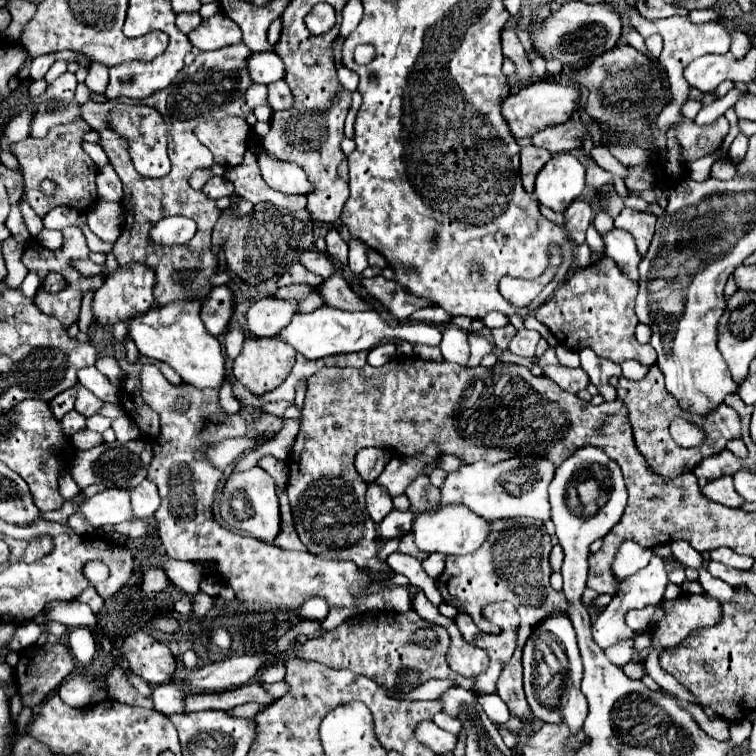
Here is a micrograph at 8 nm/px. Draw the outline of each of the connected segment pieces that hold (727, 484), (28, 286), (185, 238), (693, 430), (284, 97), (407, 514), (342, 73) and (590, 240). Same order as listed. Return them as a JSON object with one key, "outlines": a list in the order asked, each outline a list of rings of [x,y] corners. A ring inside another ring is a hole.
{"outlines":[[[[718,478],[718,480],[712,480],[708,482],[706,486],[702,486],[702,494],[714,502],[720,502],[724,506],[730,506],[730,508],[738,508],[740,502],[744,502],[744,498],[740,498],[734,490],[734,484],[732,484],[732,478]]],[[[28,272],[28,276],[24,278],[24,282],[22,282],[22,286],[20,286],[20,292],[26,296],[26,298],[34,298],[34,294],[36,294],[36,290],[38,290],[38,278],[36,278],[36,274],[32,274],[32,272]]],[[[168,216],[152,226],[149,237],[154,246],[188,244],[196,234],[196,222],[184,216]]],[[[675,418],[671,422],[669,432],[673,440],[684,448],[698,446],[705,437],[701,428],[681,418]]],[[[284,80],[272,82],[268,86],[268,104],[272,106],[272,110],[286,110],[292,104],[292,94]]],[[[392,510],[386,514],[386,518],[380,522],[378,532],[380,532],[380,540],[388,542],[388,540],[400,540],[402,536],[406,536],[412,530],[414,520],[418,518],[418,512],[412,510]]],[[[340,68],[340,70],[338,70],[338,82],[340,82],[346,90],[354,92],[354,90],[358,88],[358,74],[352,72],[352,70],[348,70],[348,68]]],[[[593,224],[586,231],[586,242],[592,253],[604,253],[605,244]]]]}

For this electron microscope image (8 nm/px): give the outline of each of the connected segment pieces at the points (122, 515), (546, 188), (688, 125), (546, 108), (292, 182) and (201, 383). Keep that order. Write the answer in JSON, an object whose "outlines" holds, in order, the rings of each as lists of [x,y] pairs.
{"outlines":[[[[108,488],[92,498],[86,498],[76,512],[94,528],[120,524],[132,518],[130,496],[120,488]]],[[[560,152],[552,156],[536,178],[534,196],[540,204],[554,212],[564,212],[584,190],[584,166],[570,154]]],[[[682,116],[682,120],[676,122],[674,128],[676,128],[676,138],[680,142],[682,160],[690,164],[702,156],[716,152],[722,146],[730,130],[730,124],[724,116],[720,116],[716,122],[708,126],[698,126],[694,120]]],[[[536,82],[526,88],[520,88],[514,94],[508,94],[502,102],[502,118],[506,120],[510,132],[514,138],[532,136],[538,130],[544,130],[548,126],[562,124],[570,118],[580,98],[580,90],[572,86],[564,86],[558,82]]],[[[254,142],[260,158],[260,170],[262,170],[262,178],[266,180],[268,186],[272,186],[274,190],[282,192],[282,194],[306,194],[310,190],[310,182],[304,174],[304,170],[300,170],[300,166],[292,166],[286,162],[280,162],[276,158],[268,158],[268,154],[264,154],[264,150],[260,150],[260,142]]],[[[172,302],[172,306],[152,308],[128,322],[130,338],[140,354],[170,364],[186,384],[194,388],[222,388],[226,382],[226,358],[218,338],[208,334],[200,320],[200,306],[196,302]]]]}

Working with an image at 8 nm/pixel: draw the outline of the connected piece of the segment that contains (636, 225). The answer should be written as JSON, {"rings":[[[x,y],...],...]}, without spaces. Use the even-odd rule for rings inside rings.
{"rings":[[[624,208],[618,214],[618,218],[614,220],[614,226],[616,228],[624,228],[626,232],[630,232],[634,236],[634,240],[636,240],[638,252],[644,256],[648,246],[650,246],[650,240],[654,236],[656,216],[650,214],[650,212],[636,212],[636,210]]]}

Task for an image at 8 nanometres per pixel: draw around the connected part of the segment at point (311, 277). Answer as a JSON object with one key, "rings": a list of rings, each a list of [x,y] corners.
{"rings":[[[294,262],[288,272],[282,274],[282,278],[278,280],[278,286],[288,286],[288,284],[312,284],[312,286],[318,286],[320,282],[324,282],[322,276],[318,274],[312,274],[310,270],[306,270],[304,266],[300,266],[298,262]]]}

